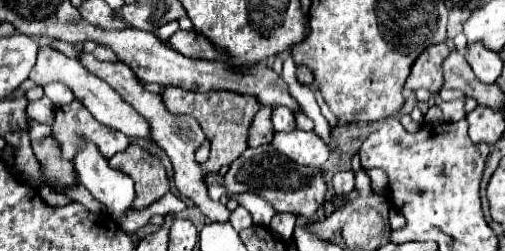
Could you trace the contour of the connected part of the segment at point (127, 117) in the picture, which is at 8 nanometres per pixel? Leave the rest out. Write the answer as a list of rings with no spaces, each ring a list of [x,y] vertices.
[[[38,48],[38,60],[30,72],[30,80],[34,80],[38,86],[46,86],[50,82],[62,82],[66,84],[74,96],[92,112],[92,116],[110,126],[110,128],[116,128],[120,132],[124,132],[126,136],[134,136],[134,138],[148,138],[150,140],[150,130],[148,130],[148,122],[138,114],[134,112],[134,108],[130,108],[120,96],[118,92],[114,92],[106,82],[102,82],[100,78],[96,78],[94,74],[90,74],[86,68],[82,68],[82,64],[54,48]]]

